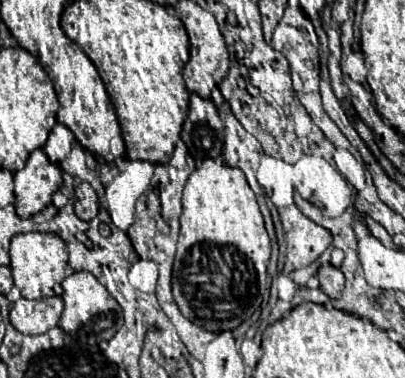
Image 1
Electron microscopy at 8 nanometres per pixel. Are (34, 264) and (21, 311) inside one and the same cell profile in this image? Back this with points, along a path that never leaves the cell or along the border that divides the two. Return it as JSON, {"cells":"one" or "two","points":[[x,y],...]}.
{"cells":"two","points":[[22,297],[25,297],[26,299],[36,300],[45,299],[53,296],[62,296]]}

